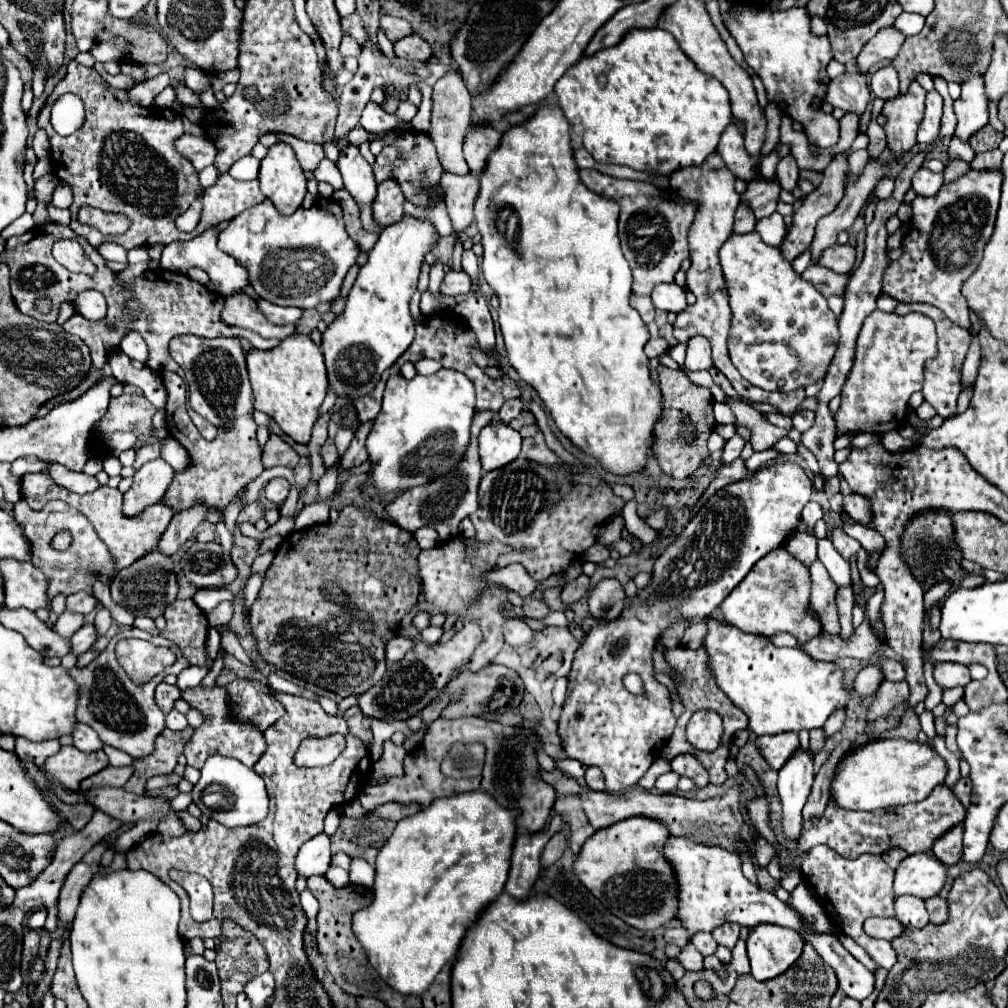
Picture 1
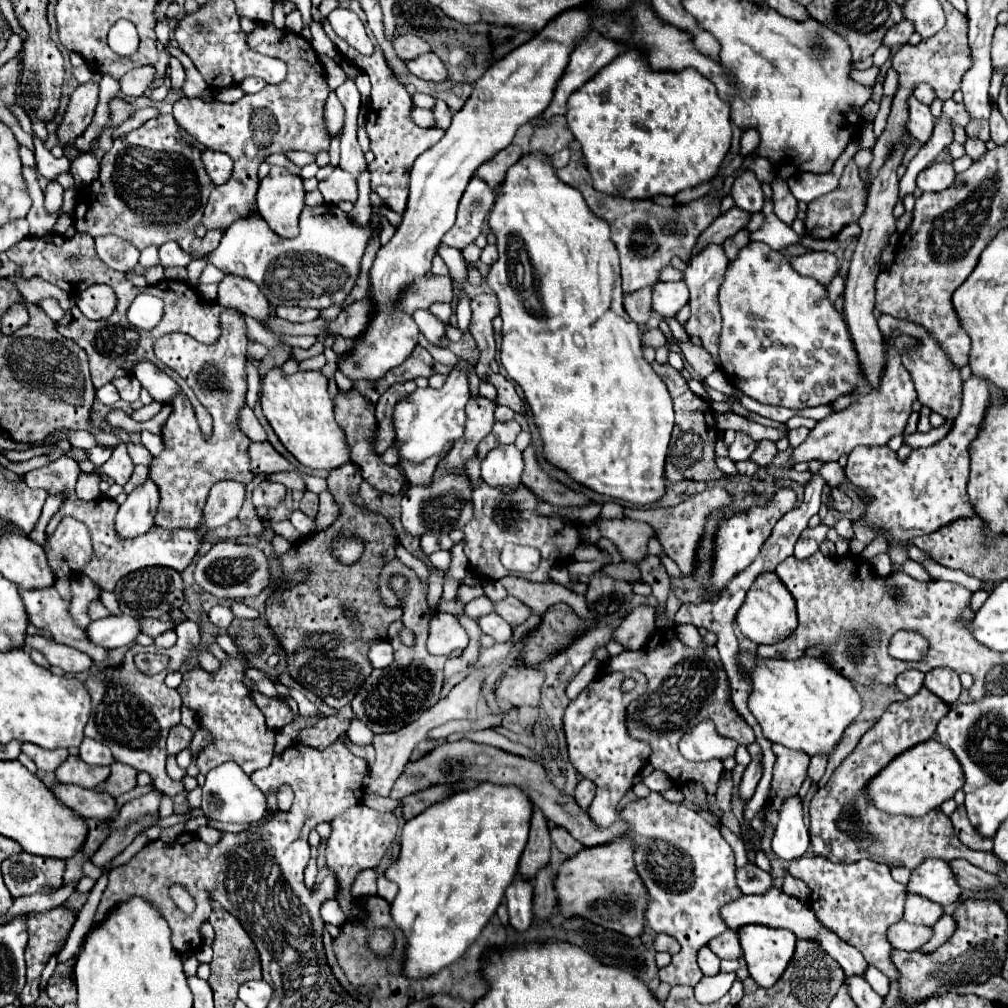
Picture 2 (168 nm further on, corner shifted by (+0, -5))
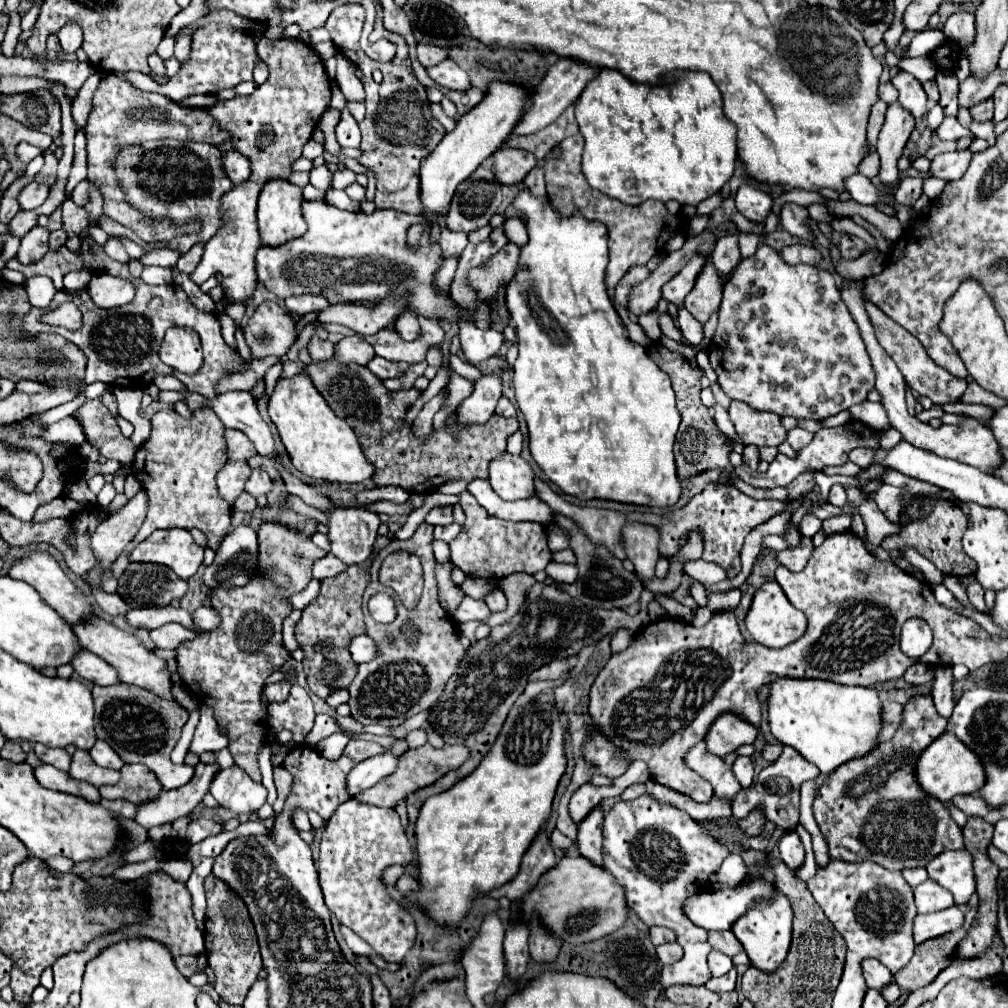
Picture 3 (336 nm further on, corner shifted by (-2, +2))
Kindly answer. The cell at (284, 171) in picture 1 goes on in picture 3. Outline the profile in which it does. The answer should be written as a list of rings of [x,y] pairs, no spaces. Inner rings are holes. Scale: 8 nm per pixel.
[[[270,180],[258,200],[258,232],[262,246],[276,248],[306,232],[300,212],[302,188],[288,180]]]

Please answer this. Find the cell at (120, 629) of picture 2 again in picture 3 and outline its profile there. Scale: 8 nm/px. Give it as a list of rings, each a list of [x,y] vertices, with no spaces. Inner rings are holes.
[[[174,606],[138,608],[138,610],[130,610],[126,614],[126,618],[132,628],[146,628],[146,630],[154,630],[154,628],[160,628],[170,622],[182,624],[184,628],[188,628],[188,624],[192,624],[190,612],[184,608],[174,608]]]

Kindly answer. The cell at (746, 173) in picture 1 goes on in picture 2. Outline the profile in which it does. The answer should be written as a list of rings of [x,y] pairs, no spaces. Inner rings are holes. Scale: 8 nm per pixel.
[[[740,169],[734,177],[734,185],[732,185],[732,197],[736,207],[748,211],[748,213],[758,213],[762,211],[764,205],[764,193],[760,187],[760,181],[756,179],[756,175],[750,169]]]

